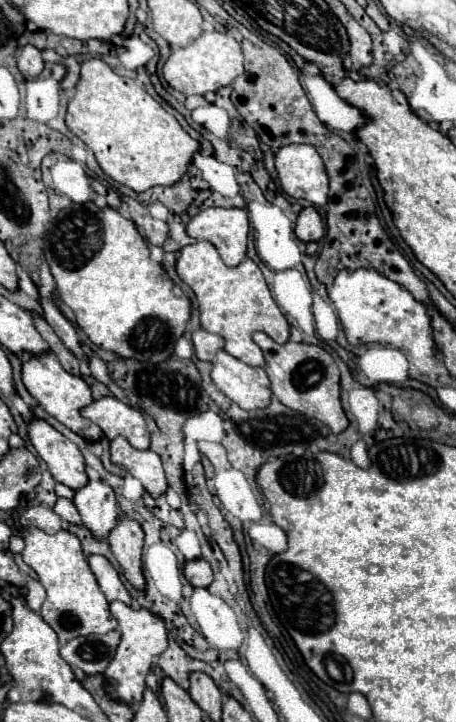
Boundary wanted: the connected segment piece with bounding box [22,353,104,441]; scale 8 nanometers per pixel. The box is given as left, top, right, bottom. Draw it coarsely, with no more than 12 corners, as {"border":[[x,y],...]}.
{"border":[[54,353],[24,355],[38,405],[88,441],[104,437],[82,409],[92,391]]}

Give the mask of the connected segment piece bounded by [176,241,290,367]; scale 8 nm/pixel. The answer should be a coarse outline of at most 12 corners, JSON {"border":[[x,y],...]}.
{"border":[[212,243],[180,249],[202,327],[264,367],[254,331],[288,341],[288,321],[252,259],[228,267]]}

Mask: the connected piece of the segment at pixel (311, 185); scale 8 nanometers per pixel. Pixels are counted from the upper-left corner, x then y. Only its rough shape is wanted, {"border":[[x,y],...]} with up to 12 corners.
{"border":[[312,145],[276,153],[286,195],[328,204],[329,178]]}

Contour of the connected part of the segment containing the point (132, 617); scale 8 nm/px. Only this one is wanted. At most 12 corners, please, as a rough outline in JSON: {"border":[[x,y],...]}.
{"border":[[112,601],[120,645],[106,669],[110,697],[142,701],[144,677],[168,647],[164,619]]}

